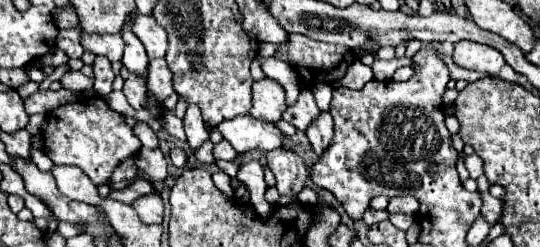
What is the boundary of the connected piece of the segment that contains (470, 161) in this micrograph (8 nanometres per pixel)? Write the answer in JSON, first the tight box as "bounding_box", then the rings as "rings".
{"bounding_box":[462,152,482,180],"rings":[[[462,152],[462,156],[464,156],[464,166],[466,166],[468,172],[470,172],[470,178],[476,180],[478,176],[482,176],[482,160],[480,160],[476,154],[468,156],[468,154]]]}

